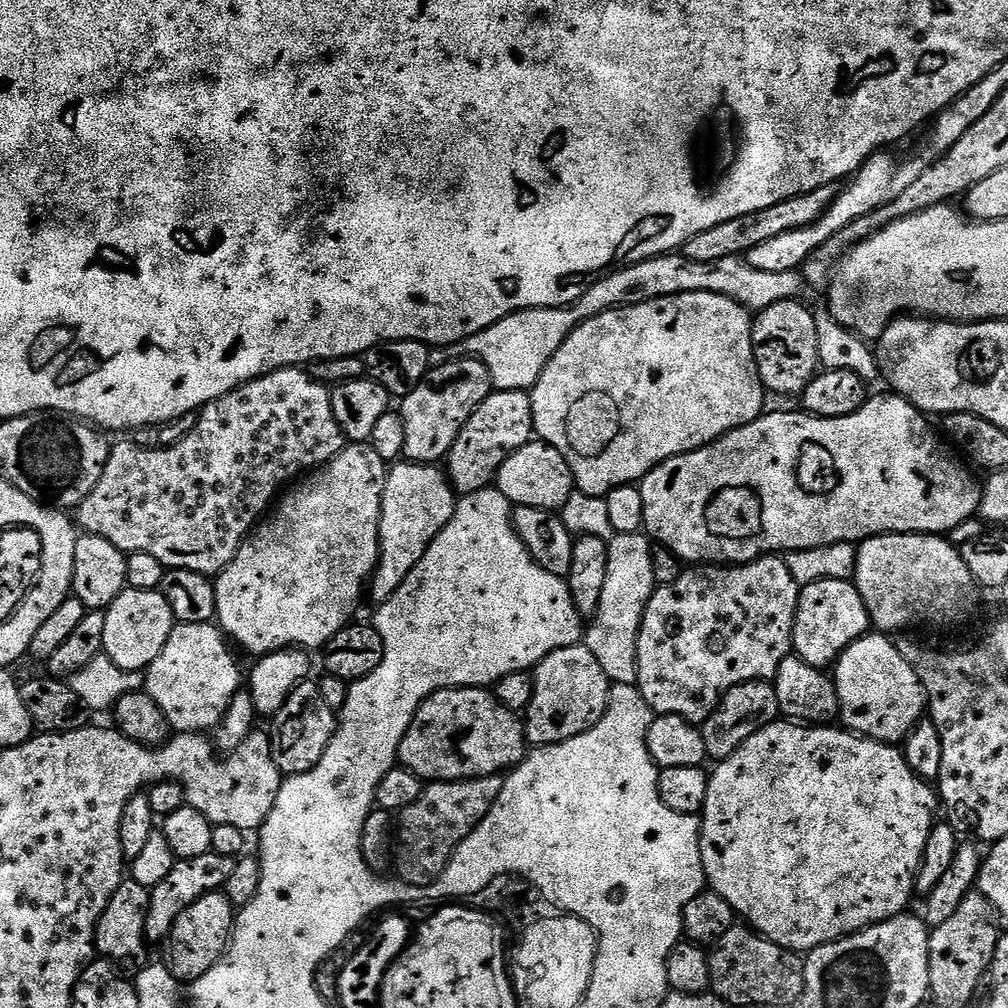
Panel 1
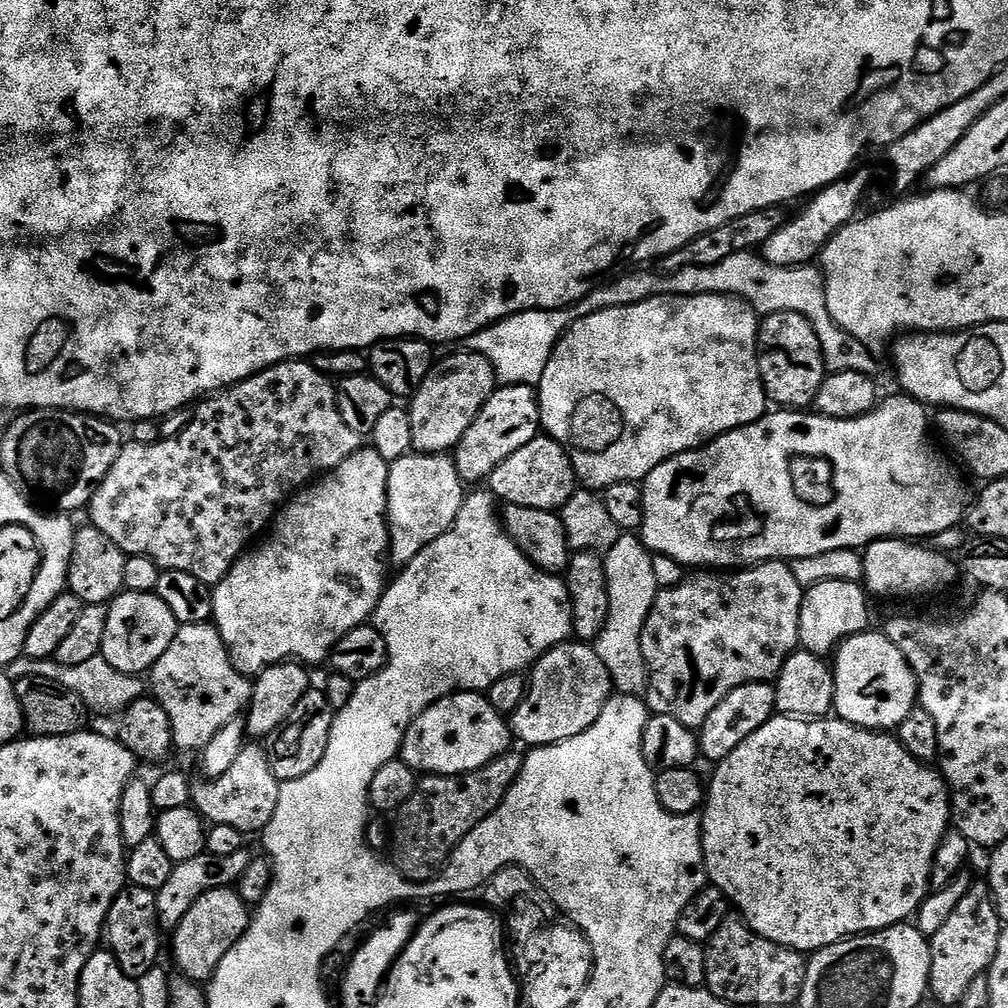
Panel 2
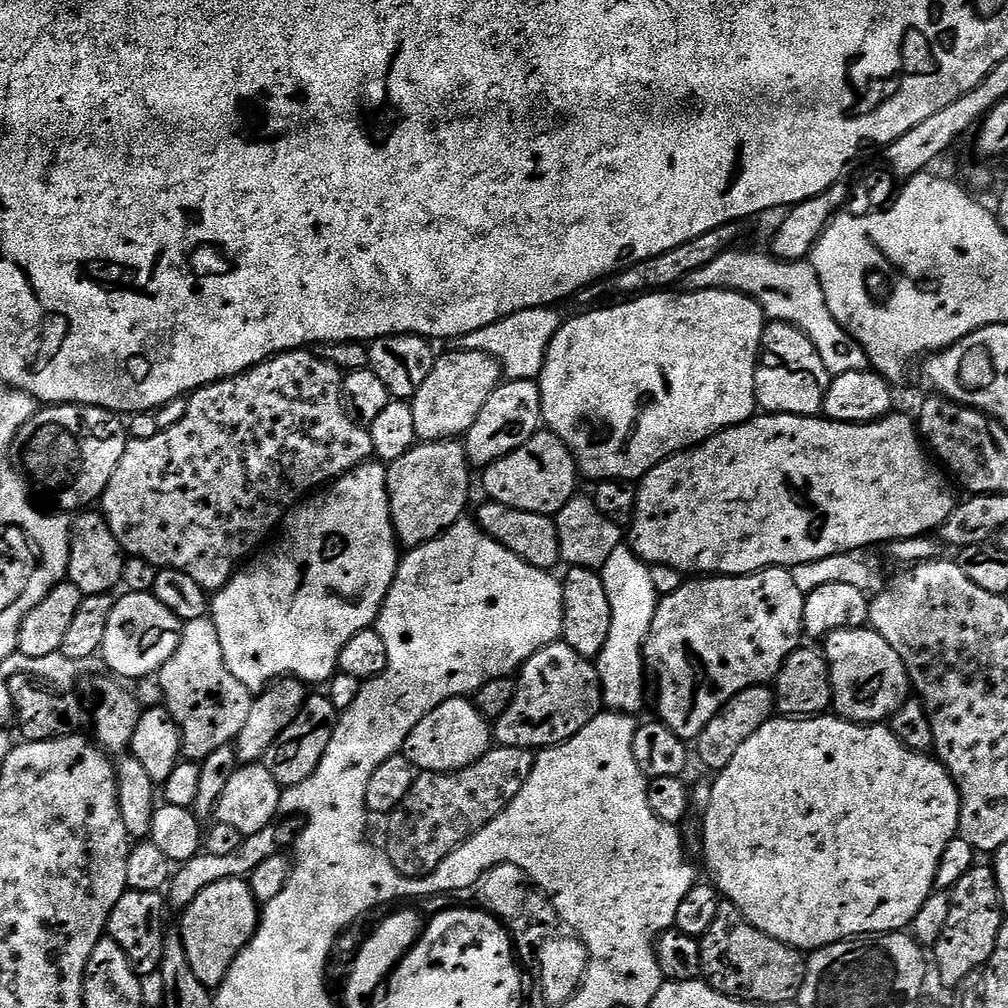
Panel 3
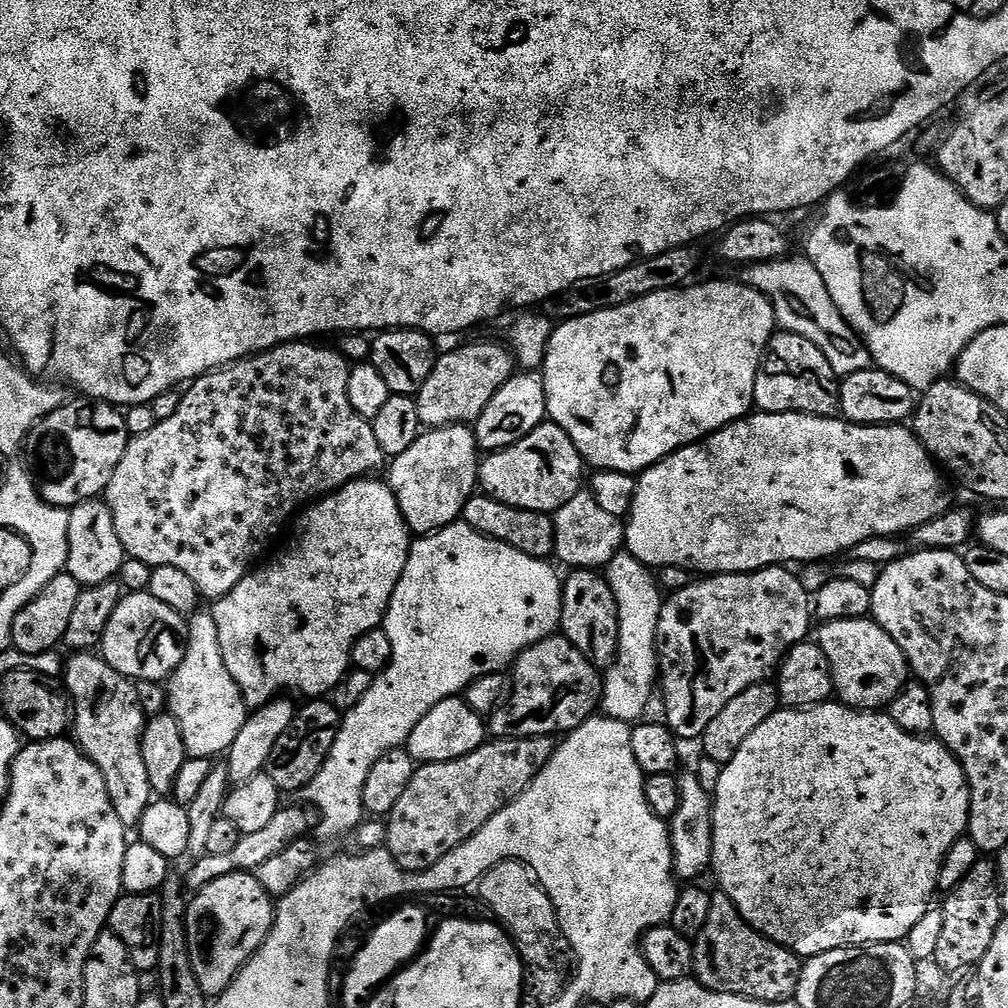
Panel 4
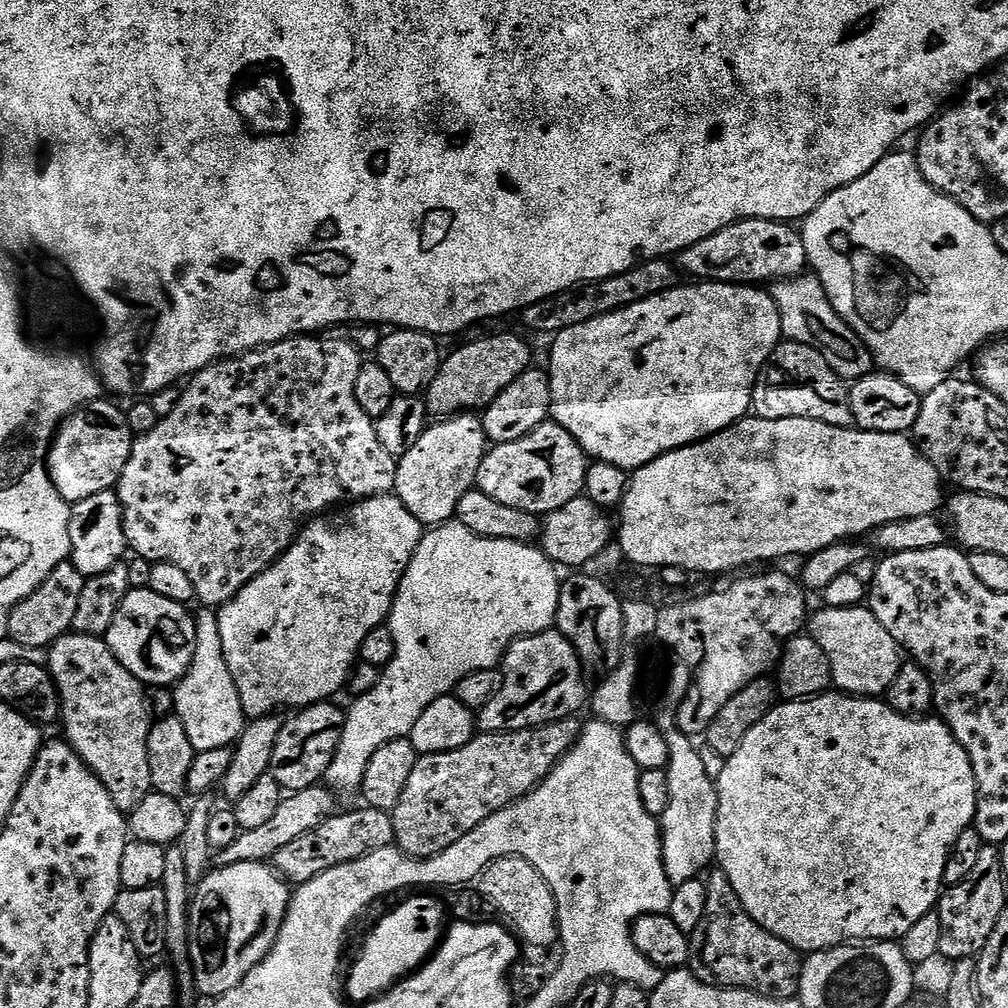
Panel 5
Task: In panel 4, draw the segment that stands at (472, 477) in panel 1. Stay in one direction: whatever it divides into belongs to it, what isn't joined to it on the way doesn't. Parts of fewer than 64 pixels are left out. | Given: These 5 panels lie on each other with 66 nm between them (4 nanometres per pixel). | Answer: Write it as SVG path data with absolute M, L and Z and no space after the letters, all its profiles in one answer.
M536 370L513 374L498 390L498 394L490 398L486 410L482 410L482 414L474 422L477 449L491 454L514 446L514 442L526 438L526 434L530 434L539 424L545 423L547 415L543 375Z

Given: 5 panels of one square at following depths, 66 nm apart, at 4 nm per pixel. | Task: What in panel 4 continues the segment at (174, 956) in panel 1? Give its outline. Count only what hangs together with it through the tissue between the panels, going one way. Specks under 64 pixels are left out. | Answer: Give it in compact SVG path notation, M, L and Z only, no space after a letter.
M250 872L226 874L193 896L187 905L190 962L205 995L215 998L232 985L248 959L266 942L276 920L276 904L274 897L262 888L262 882Z

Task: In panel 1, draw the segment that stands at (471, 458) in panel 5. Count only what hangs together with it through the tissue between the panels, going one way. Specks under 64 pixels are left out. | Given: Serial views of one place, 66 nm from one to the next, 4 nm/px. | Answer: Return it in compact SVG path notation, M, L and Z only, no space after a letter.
M396 462L389 467L386 486L382 494L382 514L380 515L380 563L372 573L370 581L370 596L376 602L391 598L400 588L405 578L416 569L416 563L426 554L426 550L438 538L438 534L452 520L458 503L457 493L448 479L447 471L436 464L413 464L411 462Z

